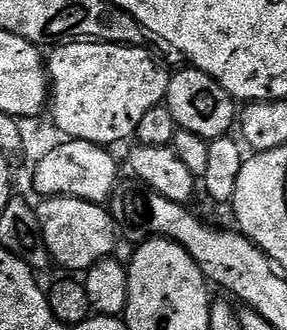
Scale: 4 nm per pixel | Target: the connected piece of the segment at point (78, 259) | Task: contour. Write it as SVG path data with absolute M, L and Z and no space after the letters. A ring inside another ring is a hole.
M47 198L38 201L35 209L49 257L65 269L62 271L84 272L99 260L112 255L119 231L113 225L112 214L104 205L78 198Z

